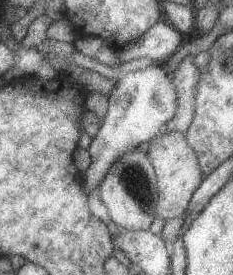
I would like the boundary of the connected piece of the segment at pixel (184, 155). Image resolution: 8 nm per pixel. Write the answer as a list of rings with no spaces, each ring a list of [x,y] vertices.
[[[173,131],[160,133],[149,142],[145,154],[148,156],[155,173],[157,187],[157,217],[170,219],[184,213],[190,196],[202,181],[202,172],[194,150],[187,144],[185,134]]]

